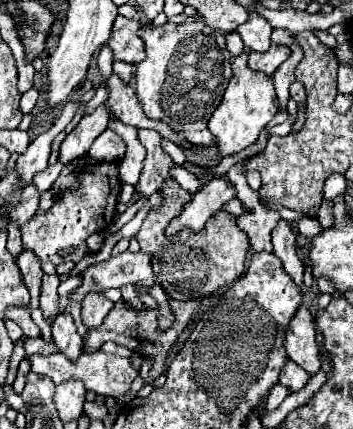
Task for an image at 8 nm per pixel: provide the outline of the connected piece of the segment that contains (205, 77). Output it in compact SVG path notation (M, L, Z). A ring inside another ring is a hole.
M198 18L180 26L144 26L142 40L146 44L146 60L136 66L136 96L144 114L182 132L194 146L216 148L216 140L206 124L230 80L230 52L226 50L224 34Z

